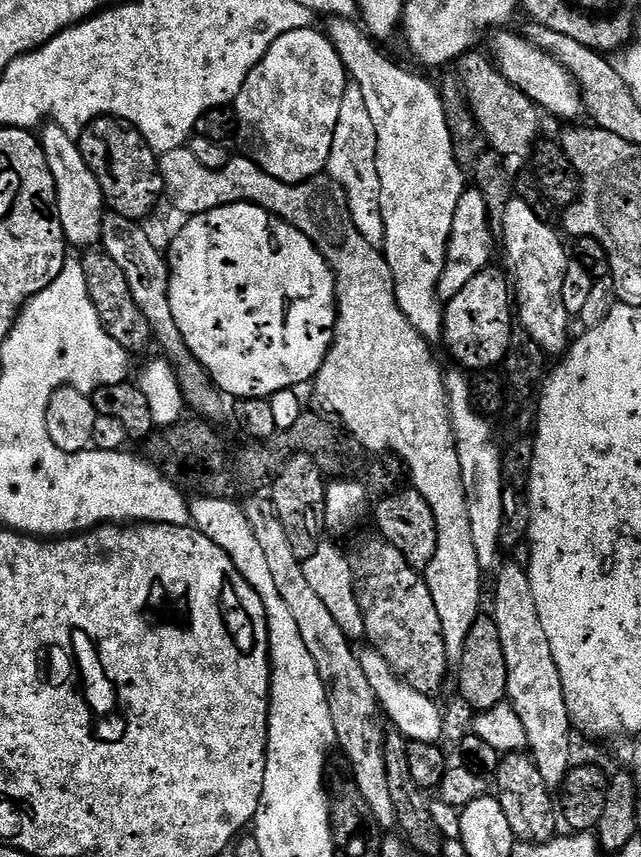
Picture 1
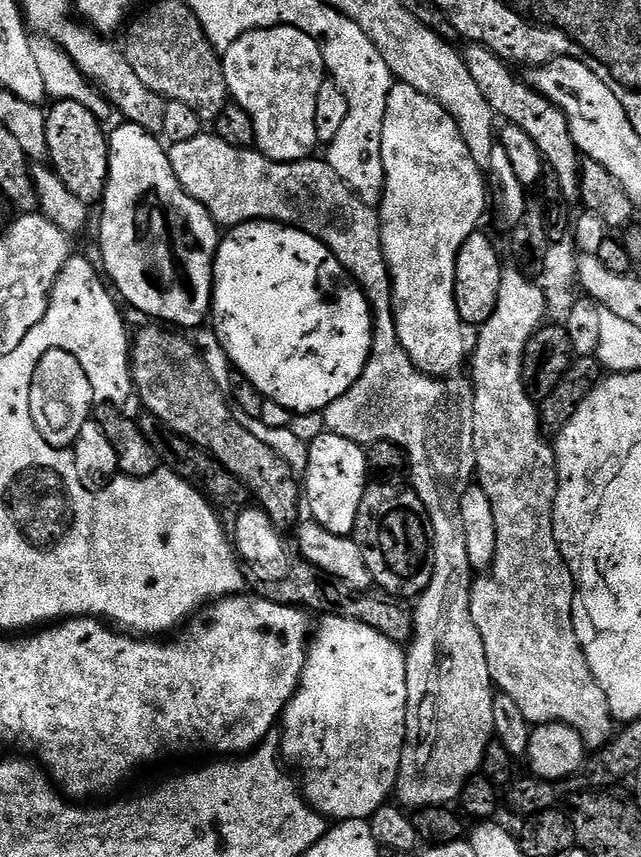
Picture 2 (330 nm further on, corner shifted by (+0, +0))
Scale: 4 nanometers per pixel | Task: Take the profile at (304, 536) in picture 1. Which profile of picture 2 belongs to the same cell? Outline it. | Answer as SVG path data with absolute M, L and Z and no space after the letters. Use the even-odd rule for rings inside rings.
M156 322L145 324L148 324L145 328L140 328L137 332L135 329L130 340L130 363L134 392L138 400L140 396L145 410L154 419L161 420L159 423L165 429L172 431L174 435L180 435L193 446L211 453L217 463L249 488L255 503L263 508L264 513L275 522L277 528L287 530L290 527L289 529L291 529L301 519L300 508L302 512L302 484L297 473L293 472L292 467L273 448L266 446L266 442L262 442L262 438L258 438L256 433L246 430L239 419L235 420L232 417L233 409L231 407L229 407L230 409L224 408L224 396L220 393L215 378L208 373L208 368L204 365L203 358L196 353L195 346L184 337L187 335L176 330L169 330Z

